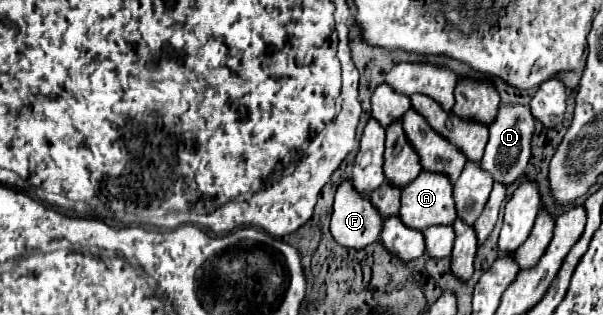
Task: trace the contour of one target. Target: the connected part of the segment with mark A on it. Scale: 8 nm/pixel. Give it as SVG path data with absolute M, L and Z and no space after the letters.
M421 172L401 192L399 218L417 230L433 224L453 224L457 212L451 180L447 176L435 176L435 172Z

